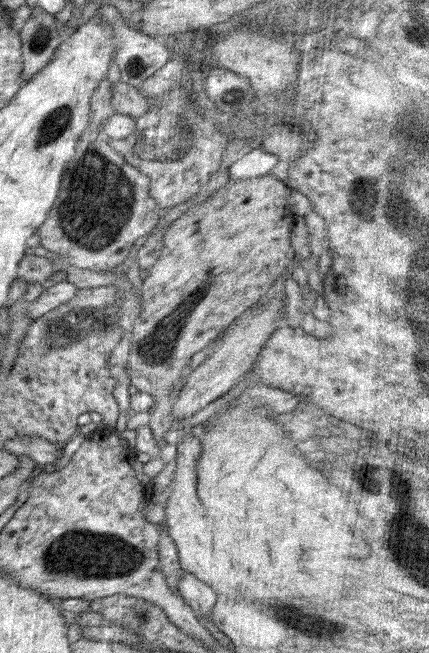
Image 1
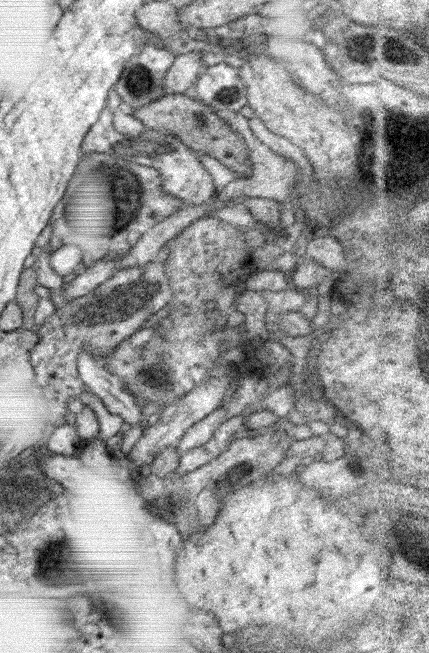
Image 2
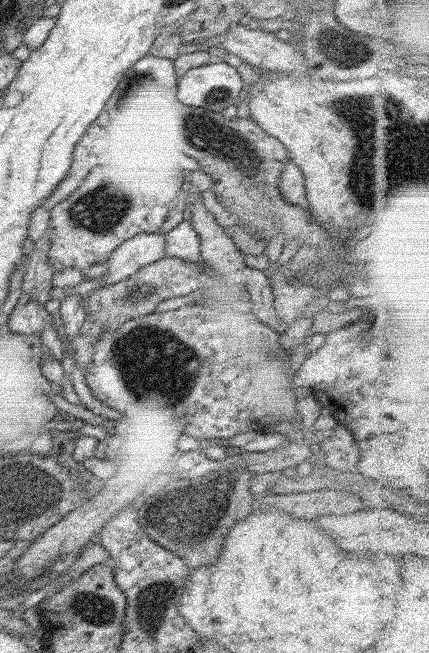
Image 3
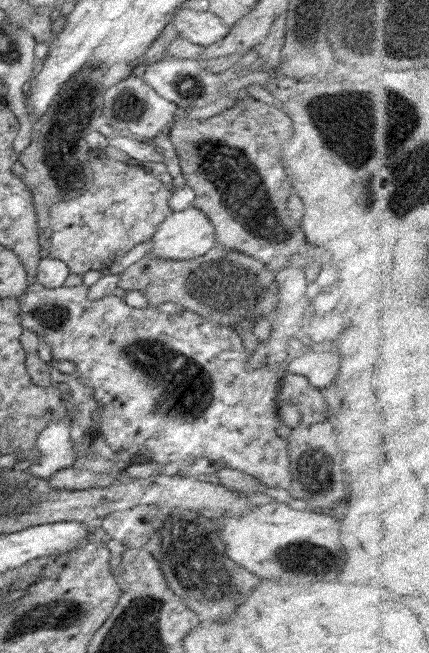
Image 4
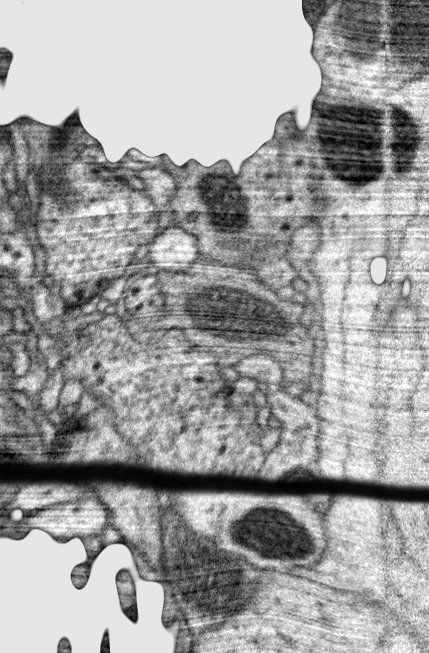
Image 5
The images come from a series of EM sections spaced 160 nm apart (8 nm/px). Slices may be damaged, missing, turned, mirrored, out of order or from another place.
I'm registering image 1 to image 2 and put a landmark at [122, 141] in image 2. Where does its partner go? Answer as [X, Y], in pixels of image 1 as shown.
[116, 146]

